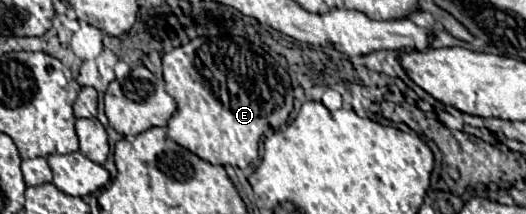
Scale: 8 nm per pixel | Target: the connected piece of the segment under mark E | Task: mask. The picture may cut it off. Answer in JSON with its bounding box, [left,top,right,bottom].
[163,32,293,168]

